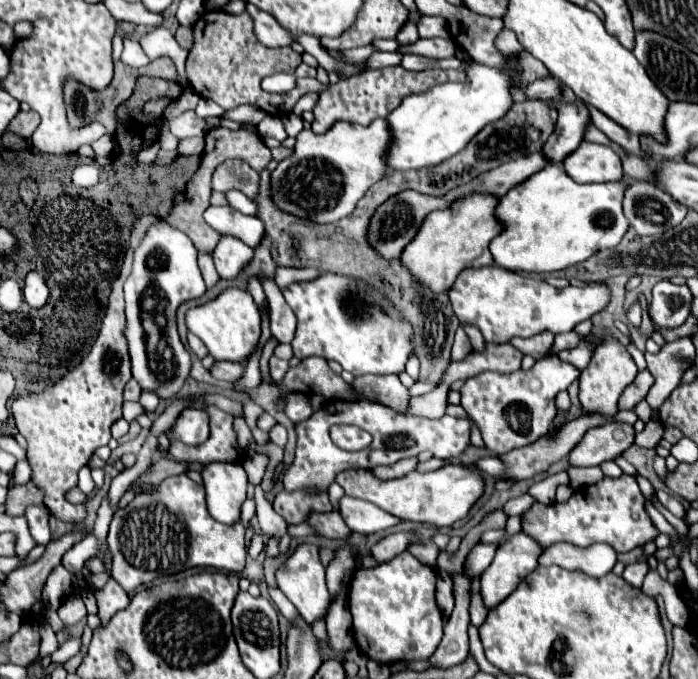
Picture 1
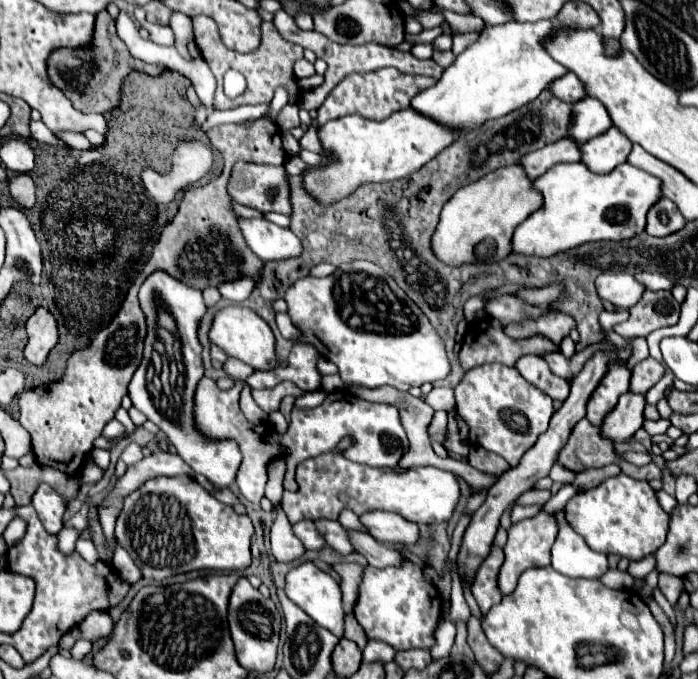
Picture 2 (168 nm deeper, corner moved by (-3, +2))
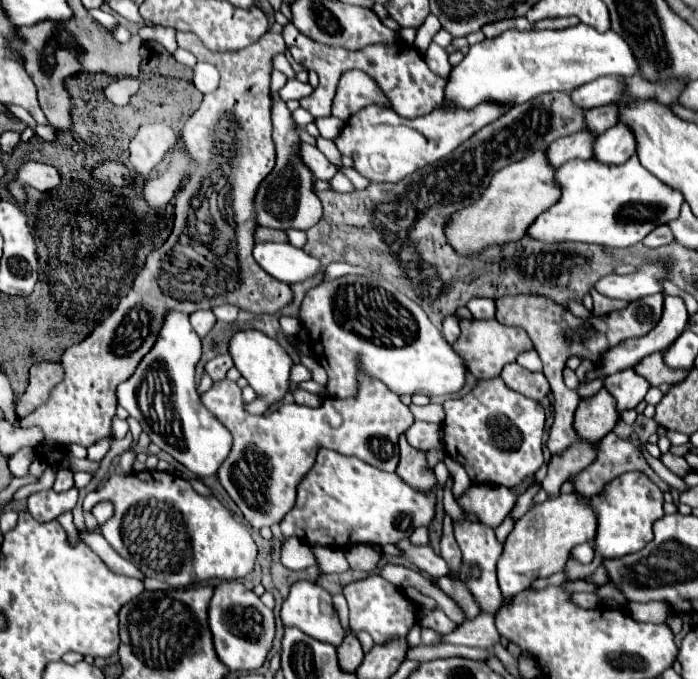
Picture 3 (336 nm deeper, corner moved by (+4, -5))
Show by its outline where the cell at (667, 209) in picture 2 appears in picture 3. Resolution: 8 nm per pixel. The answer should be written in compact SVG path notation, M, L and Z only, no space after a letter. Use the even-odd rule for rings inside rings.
M658 225L650 235L646 235L644 237L644 245L646 247L662 247L662 245L668 245L668 243L672 243L674 241L674 235L672 235L672 231L670 231L670 227L668 225Z

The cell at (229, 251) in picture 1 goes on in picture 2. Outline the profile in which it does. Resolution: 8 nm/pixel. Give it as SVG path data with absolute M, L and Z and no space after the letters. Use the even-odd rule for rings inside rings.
M239 278L233 282L225 282L219 286L219 292L223 298L231 300L233 304L241 304L251 296L253 290L253 280L251 278Z

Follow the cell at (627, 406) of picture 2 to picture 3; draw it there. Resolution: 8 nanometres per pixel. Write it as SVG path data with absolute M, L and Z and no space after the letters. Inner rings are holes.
M624 369L612 377L606 377L604 387L618 401L618 407L616 407L618 415L622 415L628 409L636 409L636 405L644 399L646 391L650 389L648 381L640 375L636 375L632 369Z

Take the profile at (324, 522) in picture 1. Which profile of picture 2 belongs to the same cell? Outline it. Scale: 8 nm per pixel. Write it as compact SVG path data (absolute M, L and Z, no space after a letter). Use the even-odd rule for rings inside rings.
M349 532L351 534L351 542L355 546L355 550L359 554L363 554L367 558L367 562L375 568L385 568L385 566L395 566L395 564L403 564L405 556L397 550L385 548L383 544L379 544L373 536L363 534L363 532Z

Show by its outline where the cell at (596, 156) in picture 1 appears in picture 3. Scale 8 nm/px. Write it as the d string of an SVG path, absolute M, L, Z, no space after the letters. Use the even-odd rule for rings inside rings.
M622 123L598 135L594 143L594 157L606 165L626 163L634 155L634 151L636 151L634 135Z

